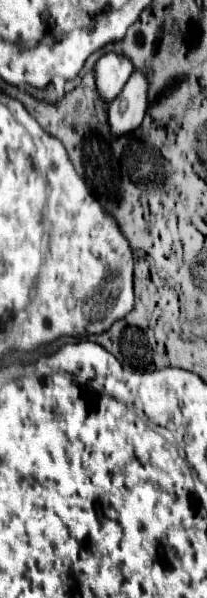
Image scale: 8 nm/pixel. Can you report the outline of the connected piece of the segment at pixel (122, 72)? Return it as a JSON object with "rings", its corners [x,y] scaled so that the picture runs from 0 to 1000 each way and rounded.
{"rings":[[[527,89],[498,92],[459,109],[459,142],[478,152],[478,162],[507,176],[527,176],[614,139],[623,125],[643,122],[643,109],[614,95]]]}

